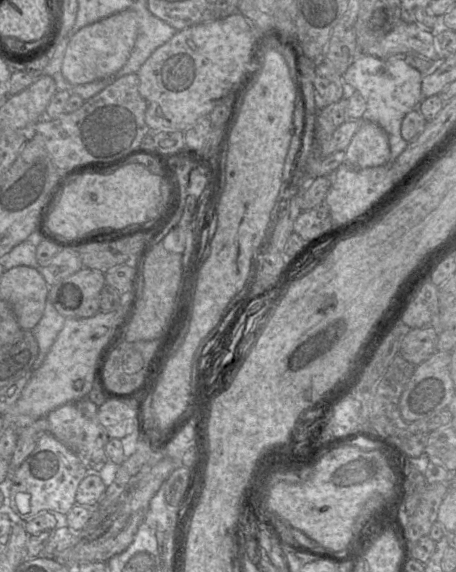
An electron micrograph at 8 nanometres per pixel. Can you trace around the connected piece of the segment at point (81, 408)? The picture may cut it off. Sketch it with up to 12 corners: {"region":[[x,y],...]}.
{"region":[[88,398],[47,414],[48,432],[88,472],[108,462],[109,437]]}

